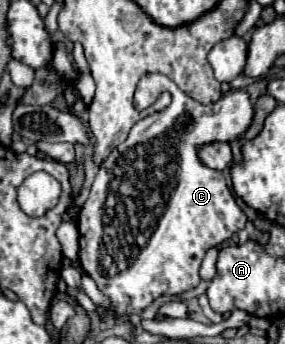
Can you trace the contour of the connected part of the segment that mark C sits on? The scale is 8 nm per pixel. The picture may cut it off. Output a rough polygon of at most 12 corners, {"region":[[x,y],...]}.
{"region":[[188,95],[138,121],[78,215],[110,313],[200,283],[246,215],[198,151],[254,109]]}

